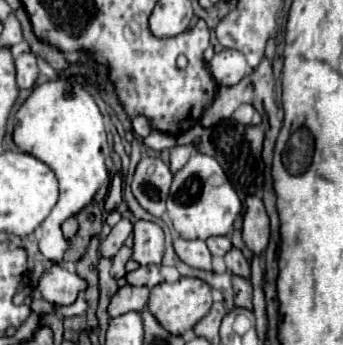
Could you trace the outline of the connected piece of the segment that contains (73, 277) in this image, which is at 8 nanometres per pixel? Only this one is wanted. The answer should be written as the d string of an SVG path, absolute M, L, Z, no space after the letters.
M52 265L40 277L38 287L46 301L54 305L72 305L88 285L80 275L70 273L60 265Z

